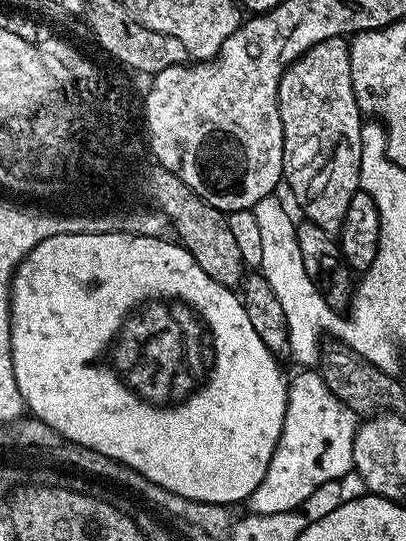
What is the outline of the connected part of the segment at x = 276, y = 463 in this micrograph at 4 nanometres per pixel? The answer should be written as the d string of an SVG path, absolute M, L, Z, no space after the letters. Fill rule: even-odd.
M306 369L291 376L285 394L284 427L264 479L260 479L260 487L256 487L248 499L250 513L280 515L280 511L300 509L316 487L329 481L340 481L354 468L352 443L356 439L359 418L332 395L321 372Z

